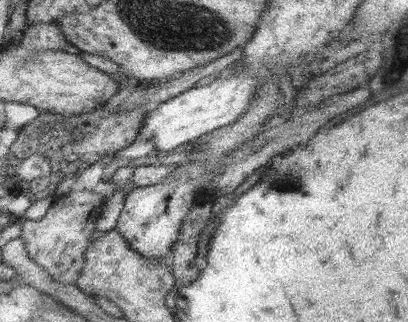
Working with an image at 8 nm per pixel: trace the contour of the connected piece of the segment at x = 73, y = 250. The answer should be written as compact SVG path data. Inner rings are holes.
M73 191L56 197L41 220L21 220L21 240L28 256L34 263L43 267L51 279L75 285L85 265L85 253L92 239L91 232L96 229L97 219L101 216L105 198L93 191Z

